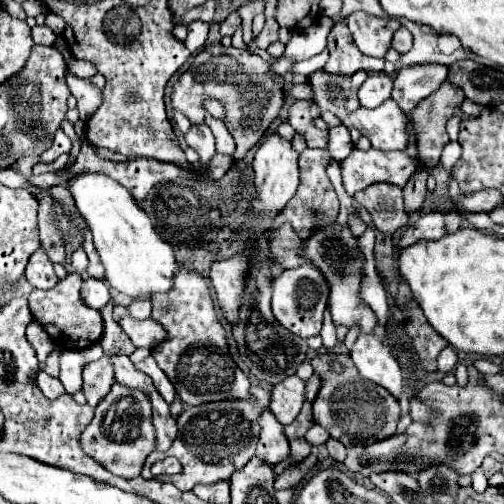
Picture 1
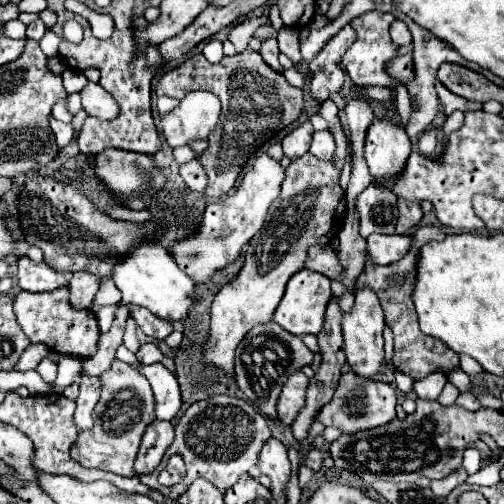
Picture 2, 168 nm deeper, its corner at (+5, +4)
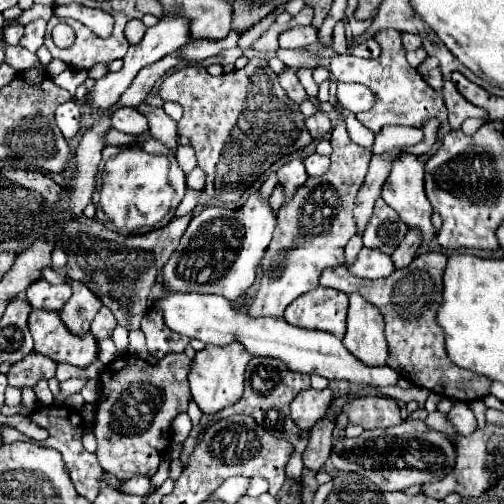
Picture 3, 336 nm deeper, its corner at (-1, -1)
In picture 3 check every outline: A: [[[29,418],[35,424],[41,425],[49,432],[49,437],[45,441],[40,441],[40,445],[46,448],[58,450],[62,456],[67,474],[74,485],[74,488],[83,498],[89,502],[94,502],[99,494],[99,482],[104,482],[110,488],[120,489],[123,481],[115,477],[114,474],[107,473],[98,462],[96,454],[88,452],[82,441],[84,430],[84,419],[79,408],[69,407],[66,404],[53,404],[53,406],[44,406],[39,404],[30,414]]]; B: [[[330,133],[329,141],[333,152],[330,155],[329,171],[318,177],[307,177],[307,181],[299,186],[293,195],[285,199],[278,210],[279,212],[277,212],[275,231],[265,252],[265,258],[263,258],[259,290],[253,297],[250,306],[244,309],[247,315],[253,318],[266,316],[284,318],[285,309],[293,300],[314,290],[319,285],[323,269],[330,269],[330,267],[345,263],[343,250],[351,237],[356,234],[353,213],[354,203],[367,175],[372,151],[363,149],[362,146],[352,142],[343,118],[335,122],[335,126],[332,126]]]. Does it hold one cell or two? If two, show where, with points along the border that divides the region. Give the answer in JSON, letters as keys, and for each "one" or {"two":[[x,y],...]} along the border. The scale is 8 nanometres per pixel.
{"A":"one","B":"one"}

